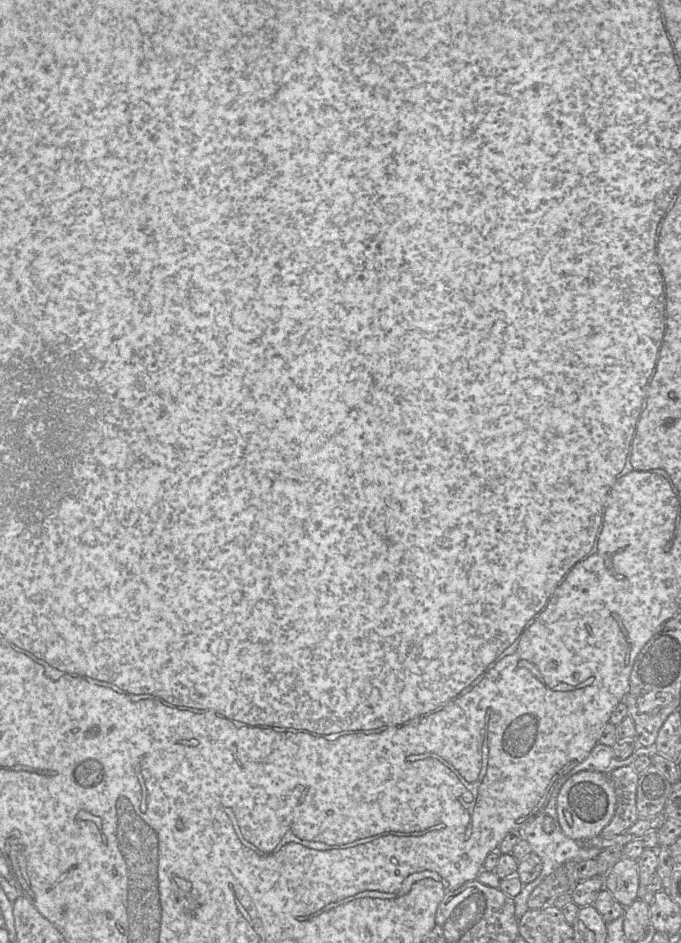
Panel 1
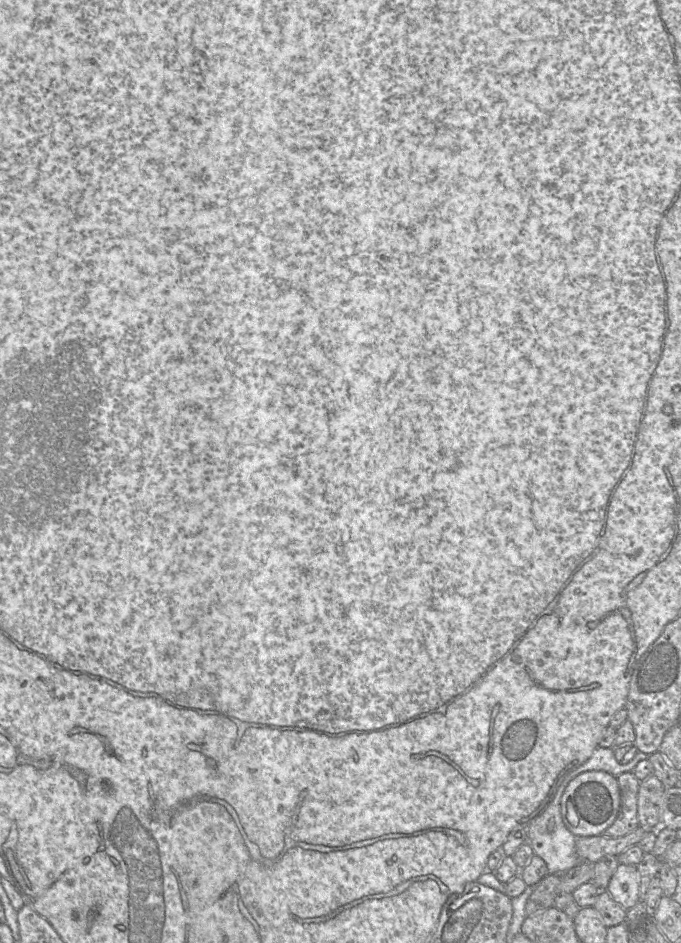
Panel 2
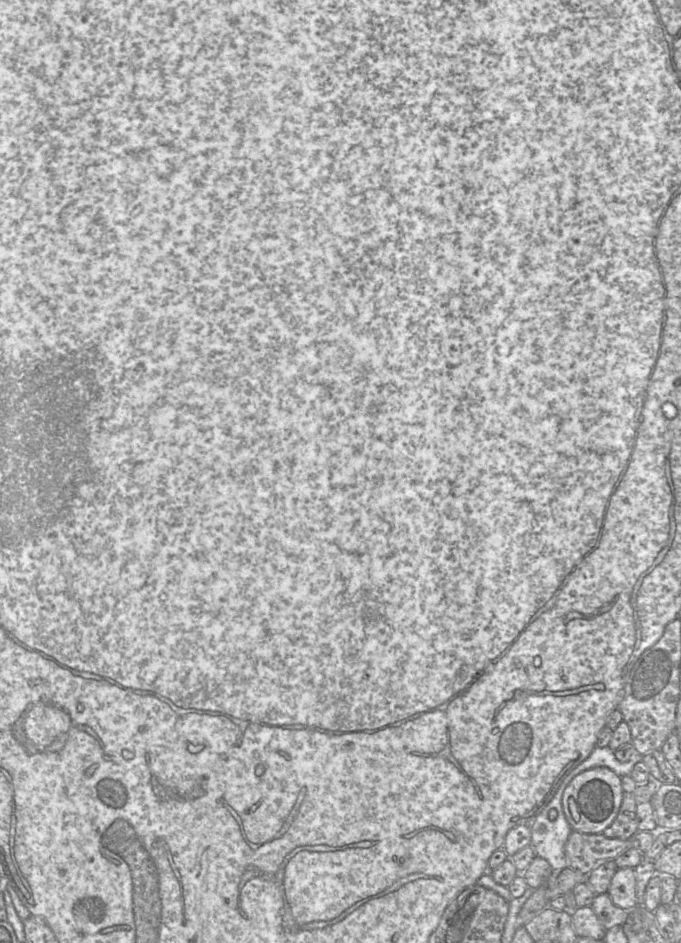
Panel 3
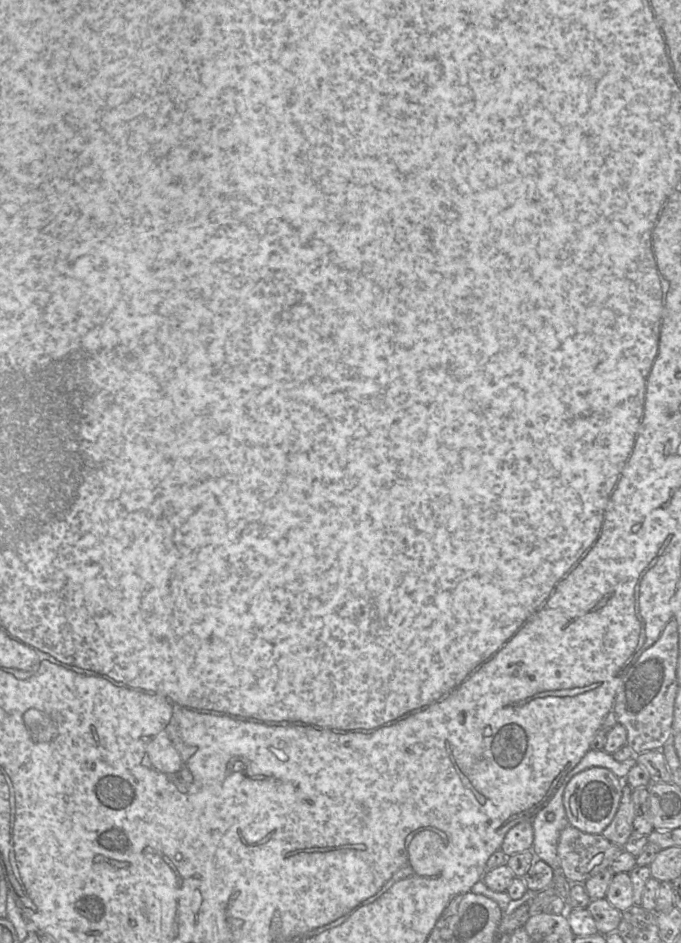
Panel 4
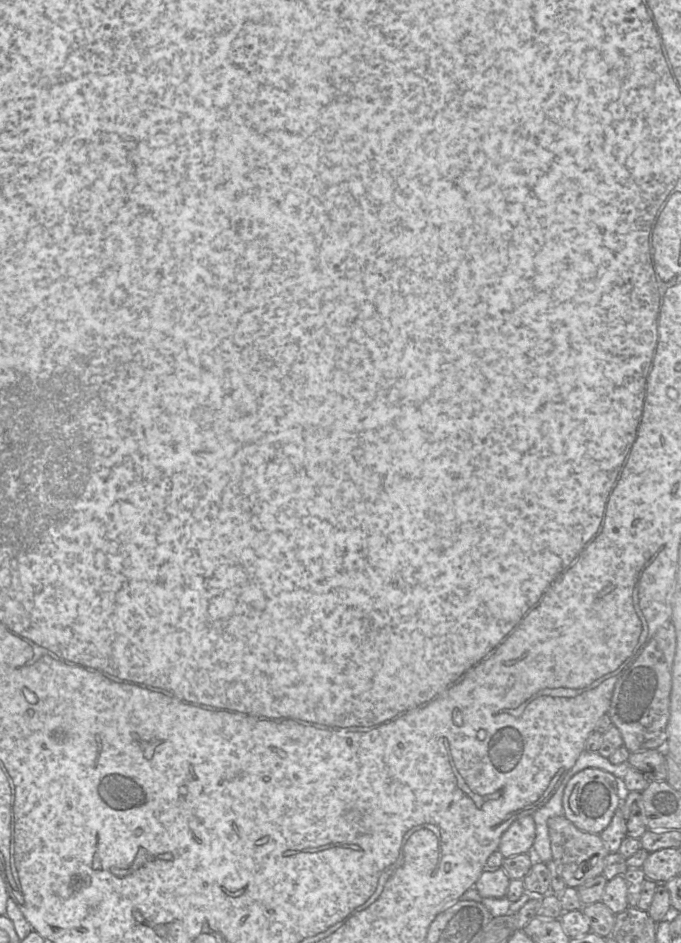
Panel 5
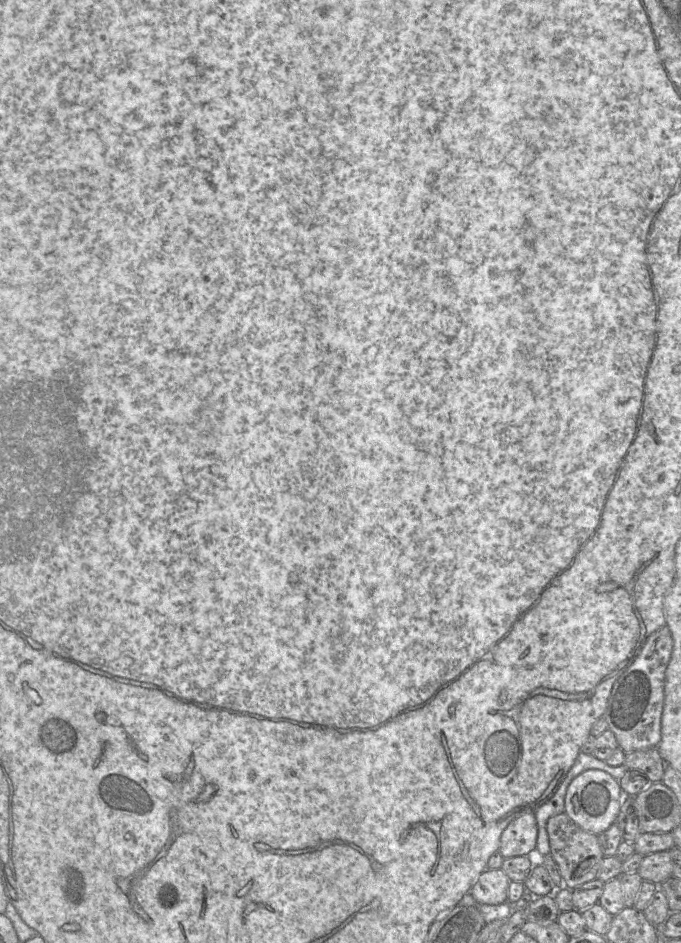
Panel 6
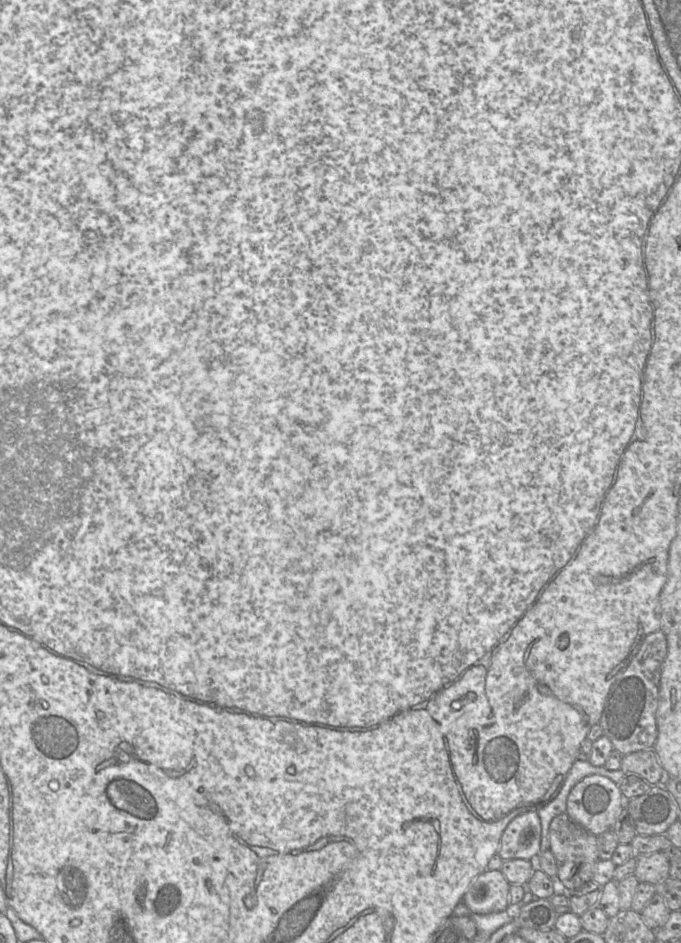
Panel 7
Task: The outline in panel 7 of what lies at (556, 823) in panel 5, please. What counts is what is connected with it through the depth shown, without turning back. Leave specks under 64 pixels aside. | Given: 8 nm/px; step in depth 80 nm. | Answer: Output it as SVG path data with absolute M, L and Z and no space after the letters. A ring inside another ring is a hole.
M565 812L552 819L549 842L549 850L557 865L559 890L572 890L592 880L595 865L599 860L597 836L575 823Z

